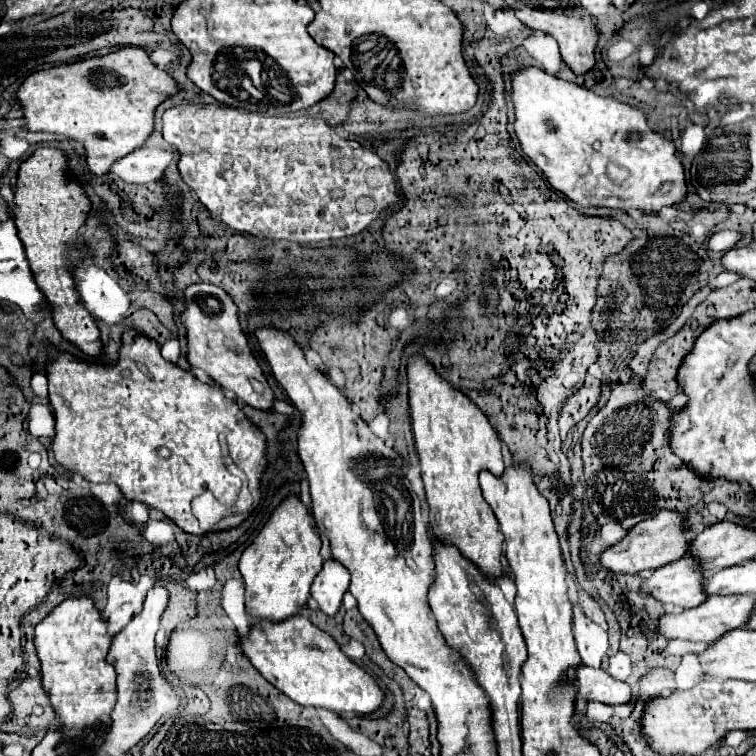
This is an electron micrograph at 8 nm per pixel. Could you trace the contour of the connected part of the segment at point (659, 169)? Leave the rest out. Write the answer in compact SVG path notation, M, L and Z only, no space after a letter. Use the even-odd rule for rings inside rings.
M523 68L513 74L511 98L515 102L515 130L523 152L535 162L557 192L579 206L659 214L665 206L677 206L685 200L685 168L677 156L677 148L665 134L655 132L647 124L647 116L639 108L615 98L597 96L583 86L555 78L539 68Z

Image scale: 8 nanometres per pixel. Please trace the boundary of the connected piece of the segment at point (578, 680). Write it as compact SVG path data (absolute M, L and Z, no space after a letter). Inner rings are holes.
M579 666L579 668L569 670L569 676L573 676L579 696L585 696L587 700L597 700L611 706L631 702L633 694L631 694L629 684L615 680L605 670Z

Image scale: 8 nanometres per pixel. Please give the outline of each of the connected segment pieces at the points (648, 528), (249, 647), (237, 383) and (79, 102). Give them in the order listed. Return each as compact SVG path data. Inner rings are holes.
M663 510L649 520L637 524L629 534L609 550L601 554L601 564L611 572L627 572L627 574L641 574L647 570L661 568L663 564L681 560L689 552L691 540L685 538L685 516L675 510Z
M293 616L279 624L259 622L249 630L249 638L241 638L241 648L265 680L299 706L363 716L379 710L385 700L377 682L343 654L339 644L327 632L319 630L305 616Z
M193 284L185 292L187 308L181 316L181 322L187 328L189 352L187 360L191 366L205 370L221 388L231 390L239 402L249 404L257 410L273 410L273 390L269 388L259 362L253 358L247 336L239 324L239 312L233 298L219 286L213 284Z
M121 48L107 56L35 72L21 84L17 98L25 108L27 130L59 132L81 142L89 154L89 170L103 176L115 160L145 144L155 130L157 106L179 90L181 86L151 62L147 50Z

